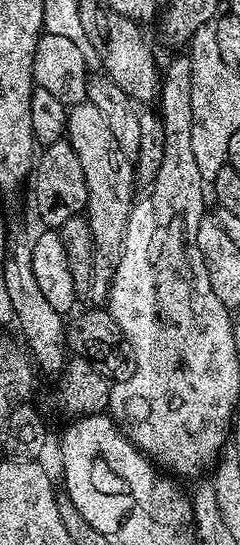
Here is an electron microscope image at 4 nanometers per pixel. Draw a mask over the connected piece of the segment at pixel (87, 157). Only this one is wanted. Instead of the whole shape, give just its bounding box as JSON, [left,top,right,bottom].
[64,101,136,308]

